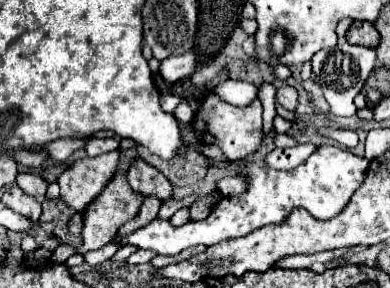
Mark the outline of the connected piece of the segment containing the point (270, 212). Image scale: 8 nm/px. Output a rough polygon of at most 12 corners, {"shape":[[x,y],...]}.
{"shape":[[316,147],[290,171],[242,167],[248,191],[206,219],[156,217],[118,247],[178,255],[280,223],[296,207],[332,219],[368,163]]}

